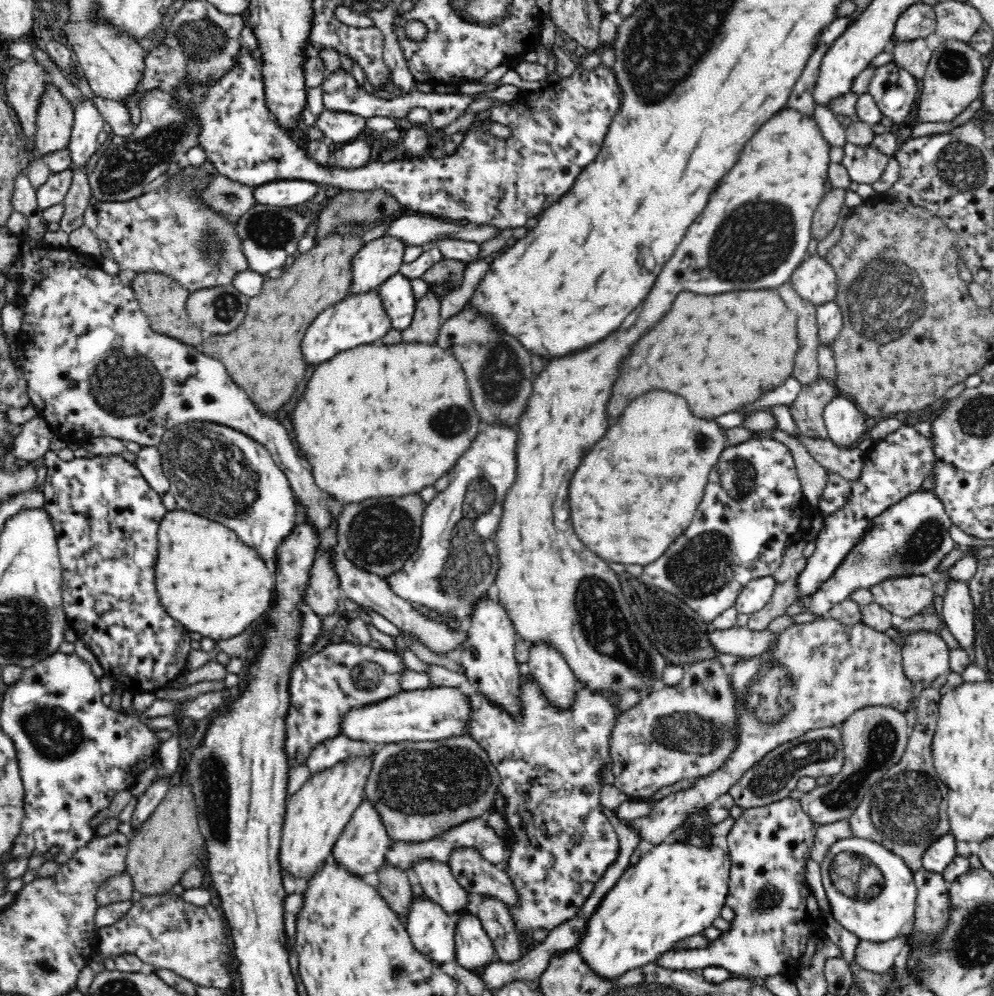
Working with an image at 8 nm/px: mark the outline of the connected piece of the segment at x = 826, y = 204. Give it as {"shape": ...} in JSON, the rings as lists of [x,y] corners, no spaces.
{"shape":[[[834,187],[821,198],[821,204],[813,215],[811,233],[814,239],[819,241],[826,239],[830,231],[836,226],[841,218],[842,208],[845,206],[846,192],[846,189]]]}

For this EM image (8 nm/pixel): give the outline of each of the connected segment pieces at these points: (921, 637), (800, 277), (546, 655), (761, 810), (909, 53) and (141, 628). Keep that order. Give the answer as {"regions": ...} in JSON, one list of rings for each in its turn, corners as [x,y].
{"regions":[[[[891,629],[892,633],[897,632],[902,639],[901,656],[906,677],[912,683],[922,682],[925,686],[933,685],[933,680],[942,675],[947,675],[950,669],[949,651],[946,641],[939,635],[938,631],[928,632],[927,630],[916,630],[916,632],[901,632],[901,630]]],[[[818,250],[812,256],[806,256],[796,267],[790,281],[797,293],[812,304],[824,304],[836,298],[836,271],[826,256],[820,256]]],[[[549,642],[530,643],[529,676],[540,685],[544,696],[556,708],[570,708],[575,704],[577,677],[570,665]]],[[[784,798],[772,804],[743,809],[727,834],[727,848],[732,866],[729,872],[729,893],[725,904],[731,908],[734,917],[729,928],[716,940],[708,942],[704,948],[669,950],[658,958],[658,963],[670,970],[700,971],[716,966],[731,972],[733,977],[764,978],[784,976],[790,968],[798,968],[799,960],[806,950],[809,937],[822,930],[821,909],[816,903],[806,882],[806,864],[810,859],[814,833],[813,821],[806,815],[798,800]]],[[[924,38],[911,41],[896,41],[889,47],[895,62],[920,80],[926,72],[933,51]]],[[[49,449],[42,462],[46,464],[47,470],[45,482],[42,486],[45,496],[43,507],[51,516],[57,532],[57,547],[59,548],[59,559],[62,565],[63,609],[66,613],[69,628],[74,629],[78,638],[91,650],[94,657],[100,662],[104,674],[112,678],[116,688],[127,690],[135,697],[140,697],[143,693],[154,693],[156,690],[169,686],[186,670],[192,639],[188,635],[190,630],[187,630],[183,624],[174,620],[161,605],[156,588],[155,564],[159,545],[157,530],[161,520],[167,513],[162,504],[162,495],[146,482],[135,463],[126,461],[122,454],[113,456],[96,455],[94,458],[81,457],[74,458],[74,460],[62,460],[58,457],[57,450]]]]}

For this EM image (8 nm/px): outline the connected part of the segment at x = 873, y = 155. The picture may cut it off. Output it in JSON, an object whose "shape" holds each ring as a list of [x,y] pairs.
{"shape":[[[847,141],[843,146],[844,157],[841,163],[846,167],[851,182],[872,186],[882,178],[890,156],[880,152],[873,142],[864,146]]]}

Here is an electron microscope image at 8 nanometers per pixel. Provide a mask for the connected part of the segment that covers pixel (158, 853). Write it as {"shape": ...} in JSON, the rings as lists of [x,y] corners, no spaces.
{"shape":[[[174,785],[148,820],[130,834],[125,871],[132,877],[133,887],[138,892],[143,895],[162,894],[178,883],[186,869],[194,867],[204,845],[191,788],[189,785]]]}

